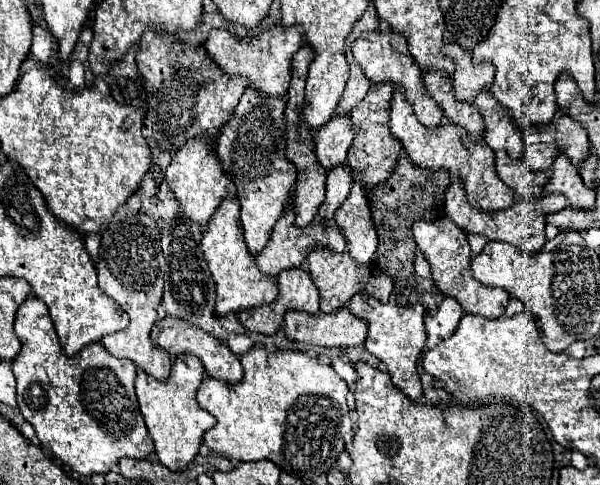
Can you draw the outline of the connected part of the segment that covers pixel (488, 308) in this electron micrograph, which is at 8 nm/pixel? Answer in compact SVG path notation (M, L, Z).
M444 216L438 220L418 220L412 224L412 232L416 244L430 262L432 278L442 294L456 298L466 312L474 312L486 318L498 318L504 314L510 294L504 288L484 288L484 284L478 284L478 280L474 280L470 268L470 244L462 228L458 228L448 216Z

